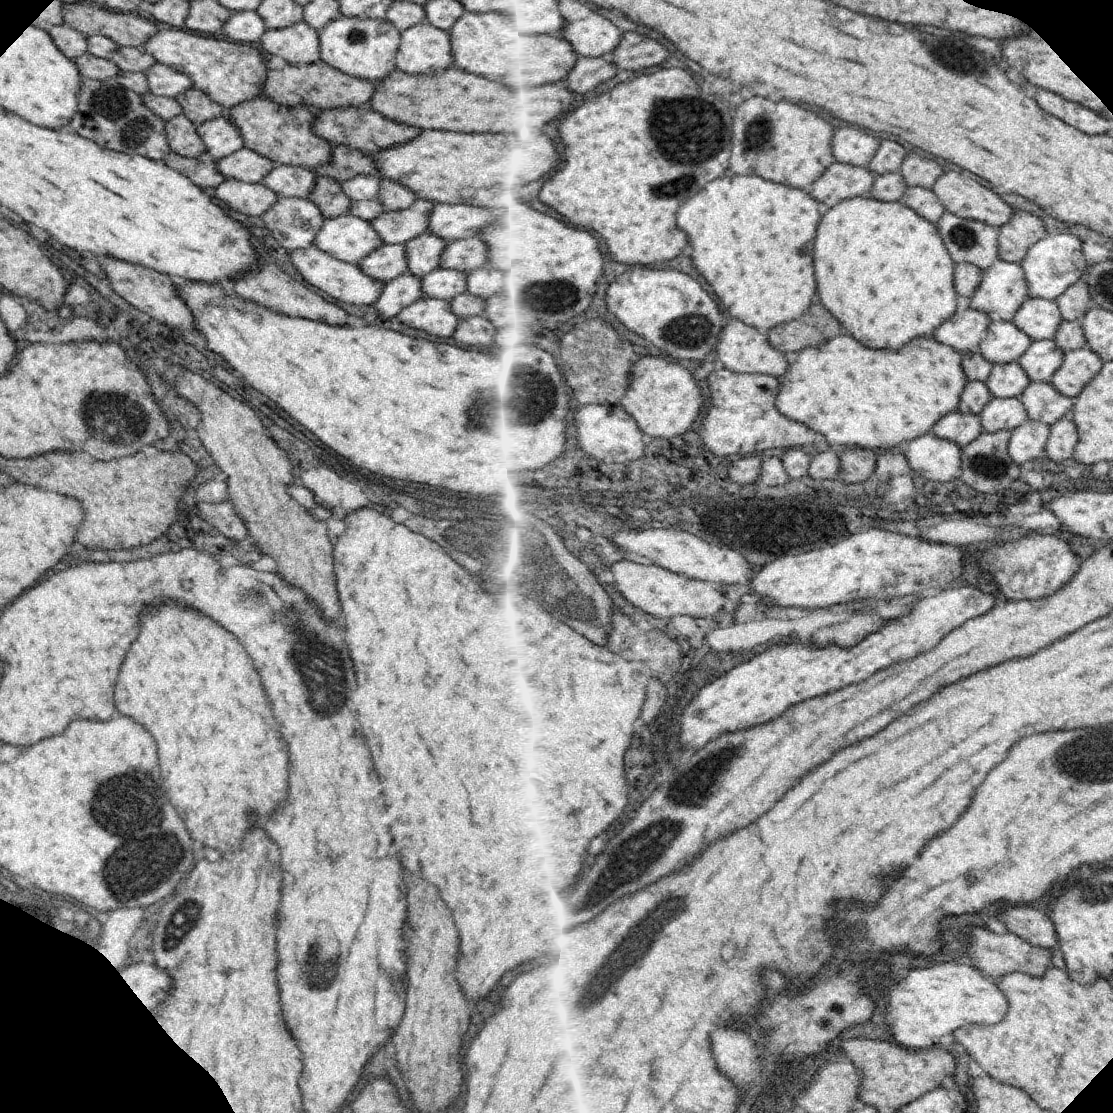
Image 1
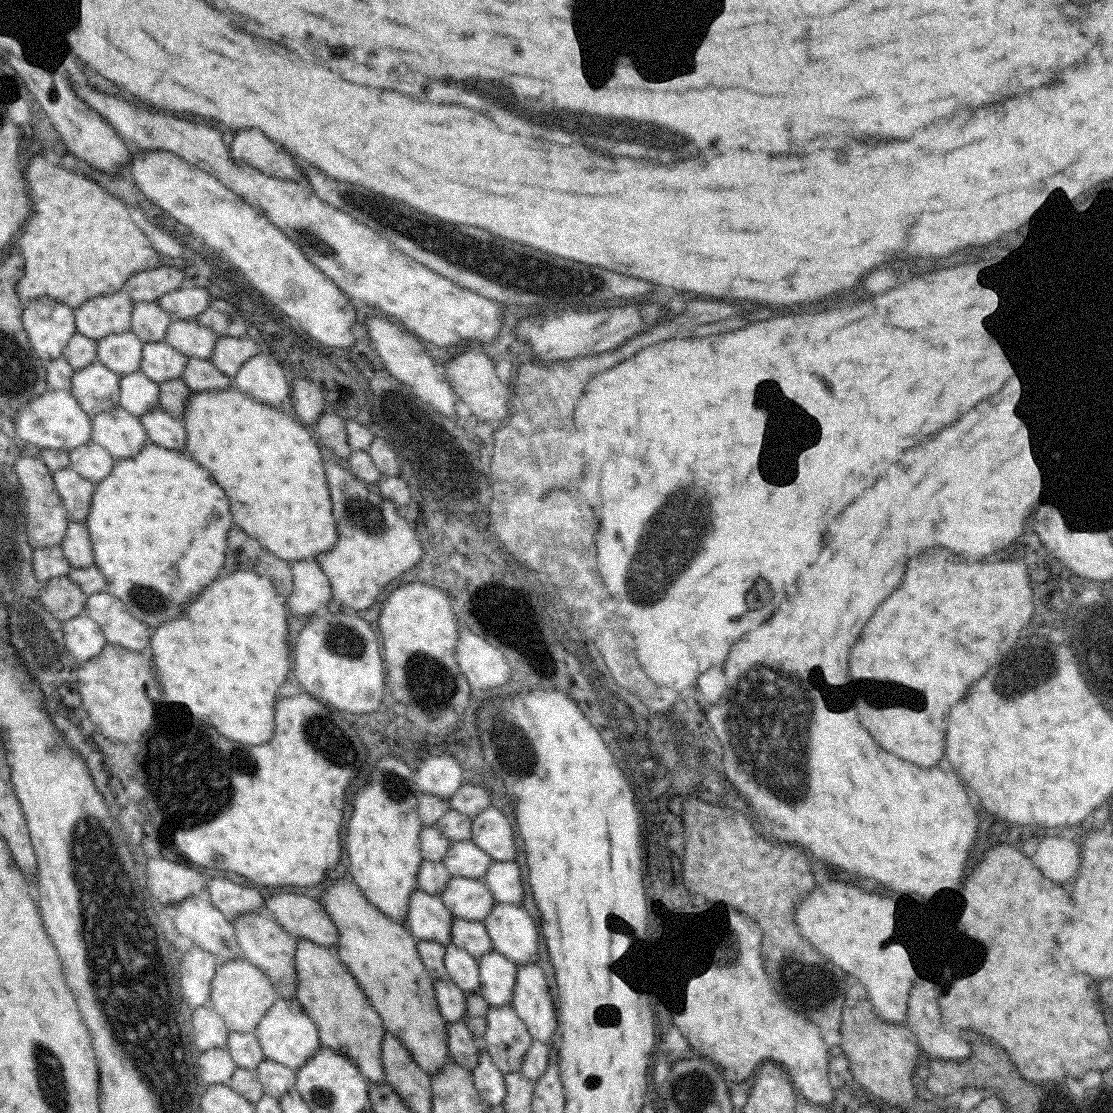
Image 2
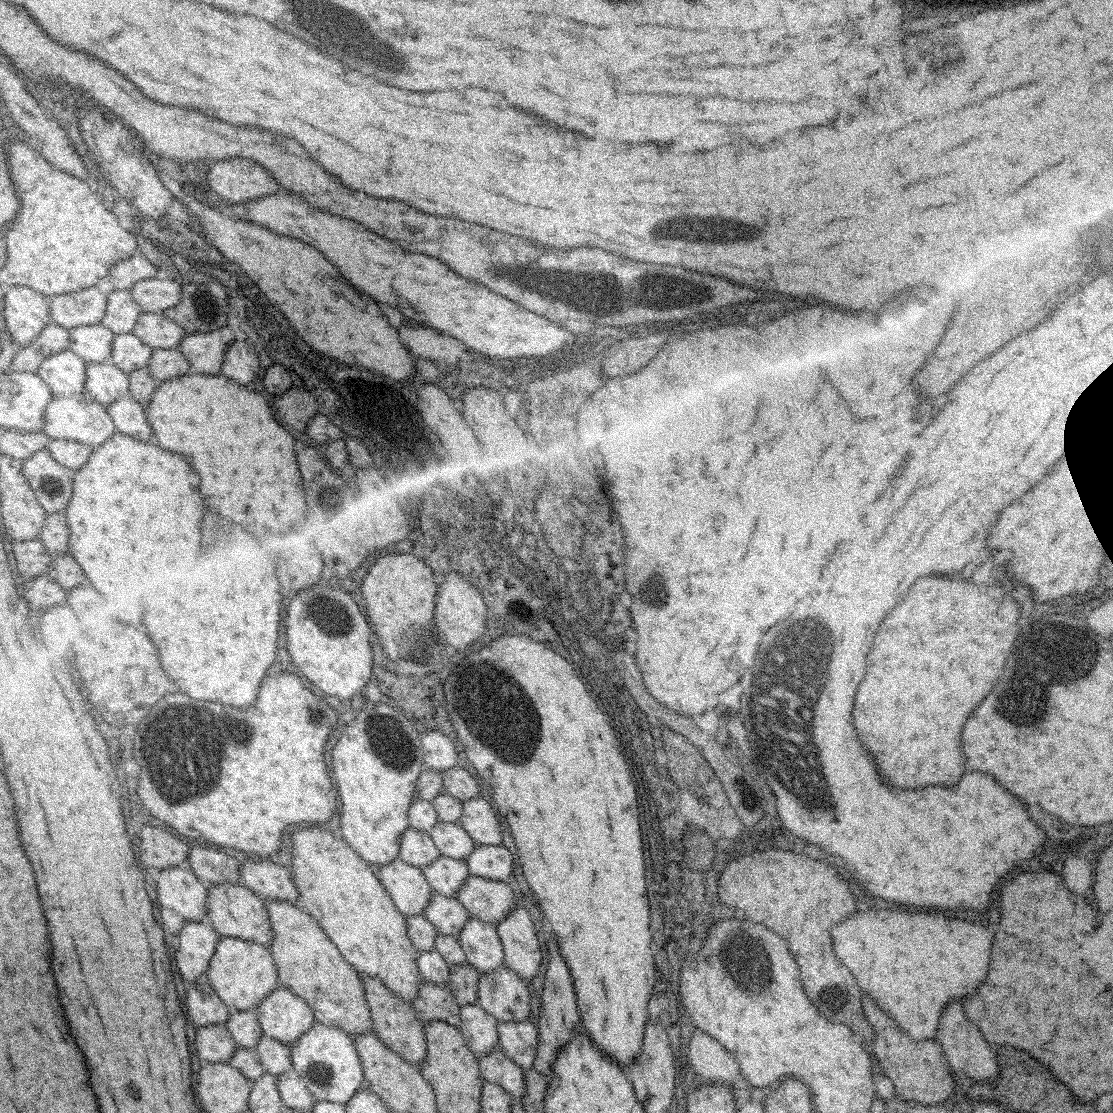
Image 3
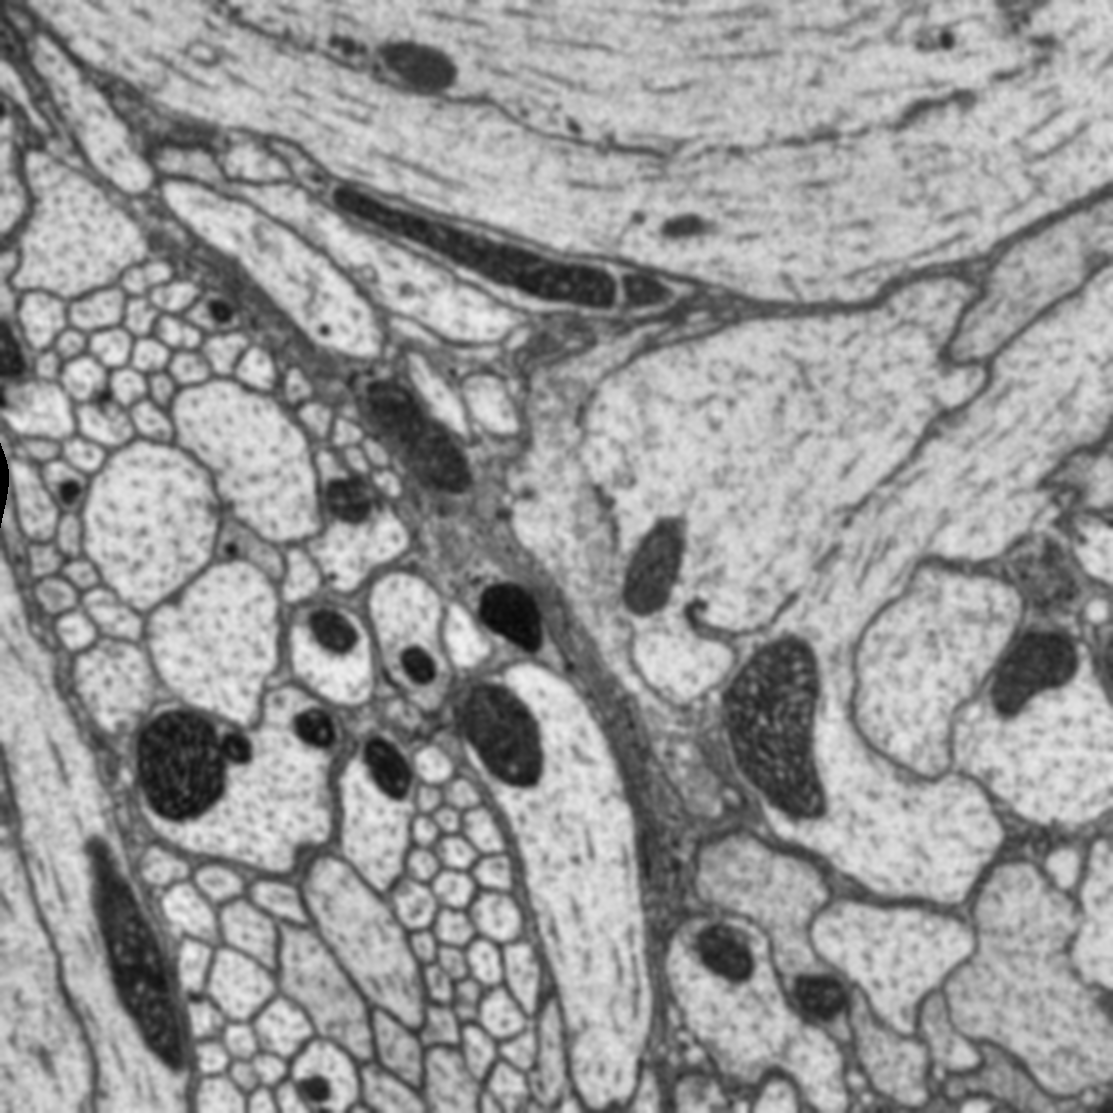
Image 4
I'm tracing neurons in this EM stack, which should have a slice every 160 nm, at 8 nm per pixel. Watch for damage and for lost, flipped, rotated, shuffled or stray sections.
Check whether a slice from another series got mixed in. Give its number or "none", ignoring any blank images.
none

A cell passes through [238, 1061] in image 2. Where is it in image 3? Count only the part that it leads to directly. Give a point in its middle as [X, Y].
[243, 1024]

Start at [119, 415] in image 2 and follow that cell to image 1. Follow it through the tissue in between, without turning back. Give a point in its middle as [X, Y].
[1002, 292]

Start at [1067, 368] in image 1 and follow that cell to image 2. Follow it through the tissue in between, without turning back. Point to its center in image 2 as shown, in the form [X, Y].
[107, 314]

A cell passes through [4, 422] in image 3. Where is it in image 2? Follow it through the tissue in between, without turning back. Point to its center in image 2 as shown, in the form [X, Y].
[54, 420]

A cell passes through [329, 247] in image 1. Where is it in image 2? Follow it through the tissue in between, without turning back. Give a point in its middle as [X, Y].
[497, 974]

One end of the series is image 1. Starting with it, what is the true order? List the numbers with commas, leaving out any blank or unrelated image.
1, 3, 4, 2

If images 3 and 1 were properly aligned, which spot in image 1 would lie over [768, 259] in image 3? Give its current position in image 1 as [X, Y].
[624, 913]

